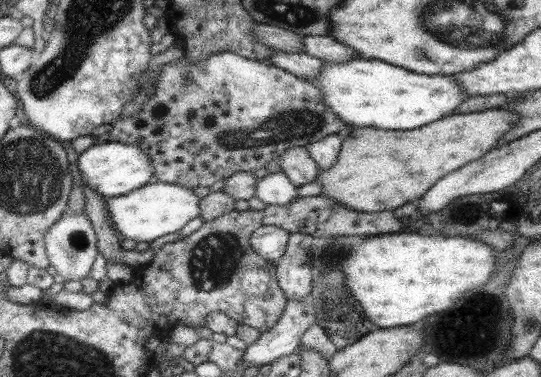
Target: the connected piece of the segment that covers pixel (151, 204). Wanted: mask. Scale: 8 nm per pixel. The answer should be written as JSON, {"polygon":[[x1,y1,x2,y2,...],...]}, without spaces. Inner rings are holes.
{"polygon":[[147,182,147,185,138,189,131,190,130,193,111,197,106,199,106,210,113,226,113,230,121,237,121,239,129,238,133,242,151,242,159,236,165,234,173,234,179,231,181,226,185,226,189,220,195,218,201,211,199,208,199,198,195,198,193,192,189,192,189,188,181,188,176,184,164,182]]}

